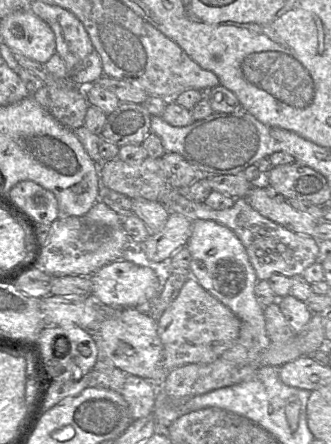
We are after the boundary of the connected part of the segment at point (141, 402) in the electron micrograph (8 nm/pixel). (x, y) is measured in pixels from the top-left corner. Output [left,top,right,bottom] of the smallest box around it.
[120,375,157,421]

